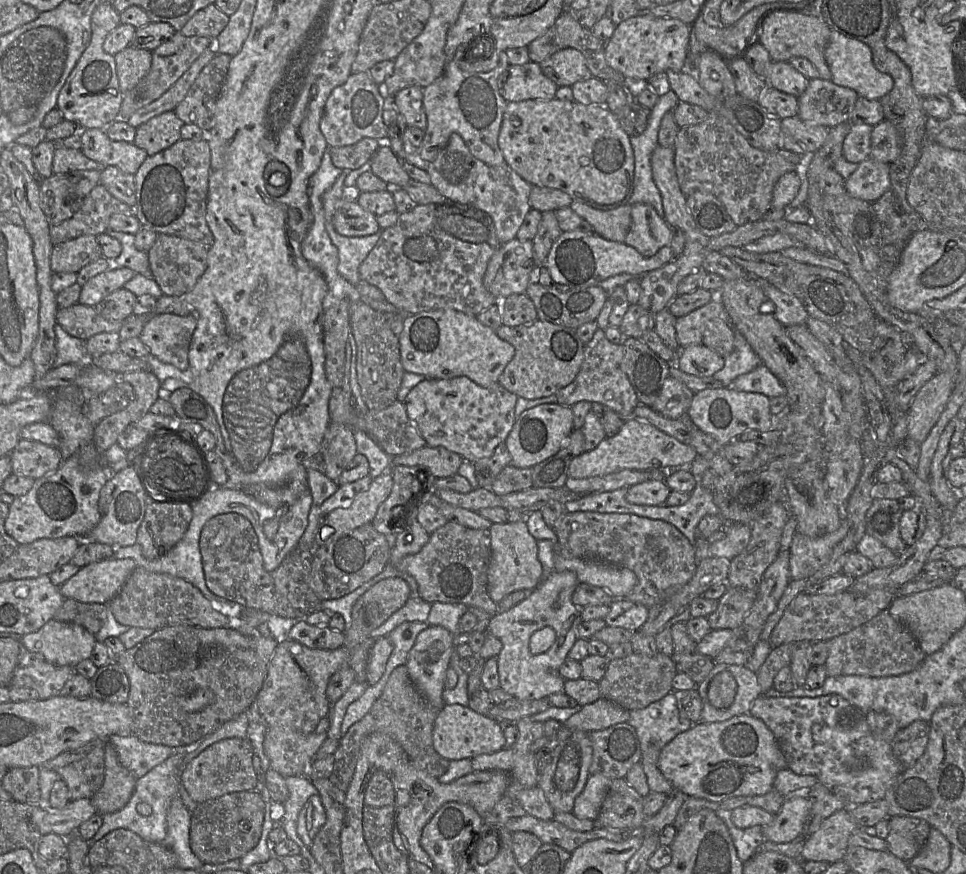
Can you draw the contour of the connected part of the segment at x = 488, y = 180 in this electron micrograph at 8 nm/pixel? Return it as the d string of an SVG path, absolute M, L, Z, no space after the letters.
M456 133L450 136L447 145L429 163L426 172L431 178L431 185L446 200L489 215L500 244L516 239L525 216L532 209L529 204L532 185L522 179L508 165L506 167L489 166L475 158Z

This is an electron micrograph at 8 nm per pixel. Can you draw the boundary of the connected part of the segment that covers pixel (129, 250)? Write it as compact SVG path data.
M108 229L106 234L119 240L122 245L118 257L107 259L110 269L130 268L144 277L151 277L148 255L136 248L134 235L112 229Z

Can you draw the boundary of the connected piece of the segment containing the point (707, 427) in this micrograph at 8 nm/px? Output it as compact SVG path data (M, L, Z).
M732 387L696 392L686 416L696 428L715 438L721 447L737 439L744 432L753 430L767 432L775 429L769 397L759 393L738 391Z

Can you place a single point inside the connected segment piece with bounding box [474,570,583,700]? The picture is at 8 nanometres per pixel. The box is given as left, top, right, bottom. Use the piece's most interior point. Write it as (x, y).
(526, 676)

